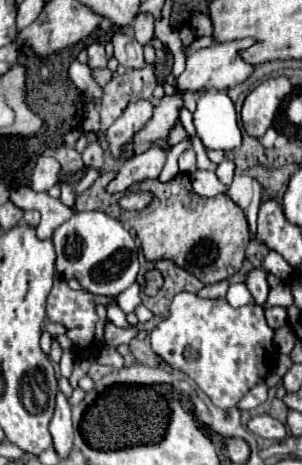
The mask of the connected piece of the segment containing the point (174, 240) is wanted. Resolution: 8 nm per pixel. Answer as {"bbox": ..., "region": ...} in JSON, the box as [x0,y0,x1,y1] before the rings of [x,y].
{"bbox":[76,171,250,283],"region":[[[104,171],[82,195],[76,197],[76,211],[104,211],[106,215],[126,219],[136,229],[136,237],[146,259],[172,259],[182,269],[196,275],[202,283],[218,283],[240,271],[244,251],[250,243],[250,231],[244,211],[226,195],[200,197],[190,185],[190,177],[178,173],[174,179],[162,183],[160,179],[144,179],[138,189],[148,189],[156,199],[144,211],[124,211],[116,205],[120,195],[106,193],[106,185],[116,177],[116,171]]]}

